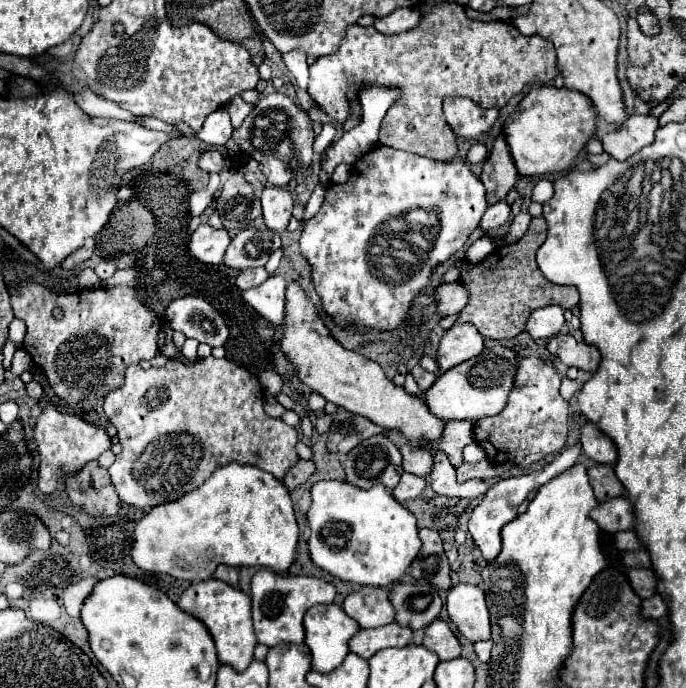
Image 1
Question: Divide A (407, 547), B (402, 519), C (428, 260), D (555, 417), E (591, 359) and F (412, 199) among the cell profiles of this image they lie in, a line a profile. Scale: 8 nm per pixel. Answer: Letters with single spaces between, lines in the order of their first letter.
A B
C F
D
E

